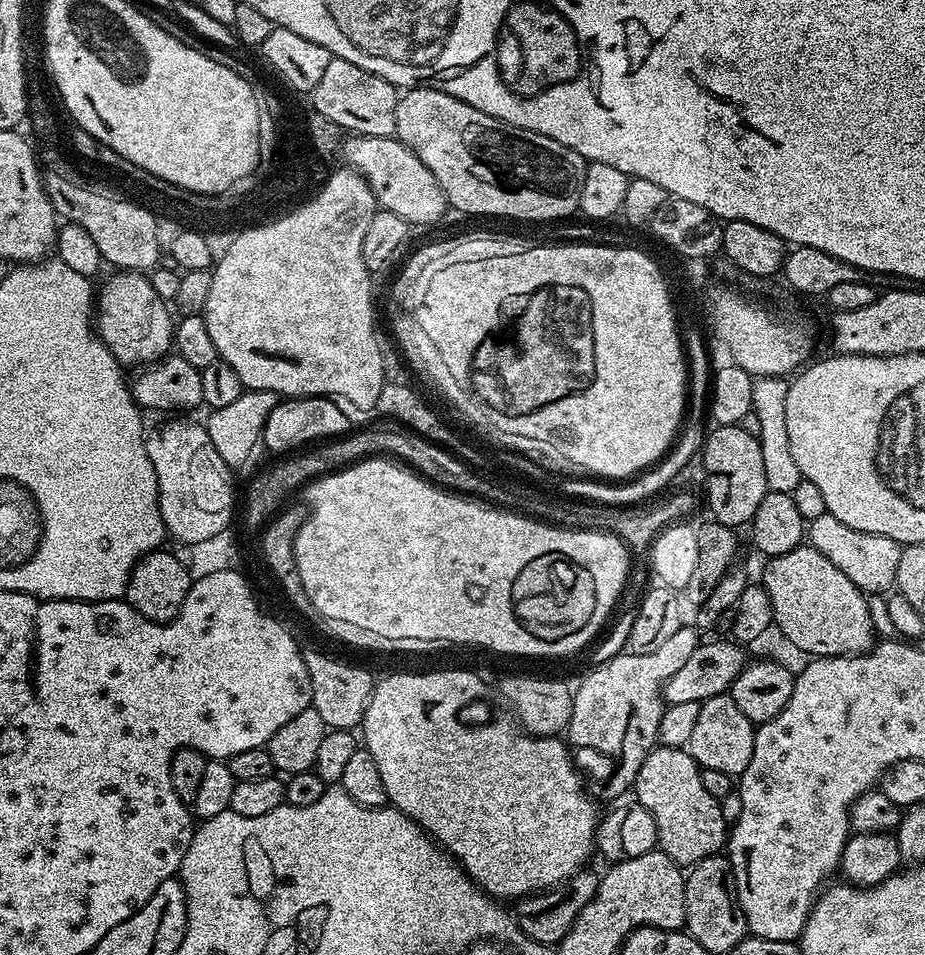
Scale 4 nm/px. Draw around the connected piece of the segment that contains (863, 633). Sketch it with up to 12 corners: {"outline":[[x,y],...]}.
{"outline":[[811,546],[773,556],[775,627],[809,657],[874,643],[868,601]]}

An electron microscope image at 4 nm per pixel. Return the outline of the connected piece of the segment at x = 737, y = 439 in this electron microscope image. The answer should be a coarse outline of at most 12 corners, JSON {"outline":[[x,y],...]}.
{"outline":[[740,424],[704,437],[711,519],[751,525],[769,492],[762,446]]}

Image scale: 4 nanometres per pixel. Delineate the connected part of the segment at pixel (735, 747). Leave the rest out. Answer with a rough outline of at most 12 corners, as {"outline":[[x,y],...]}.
{"outline":[[731,695],[700,703],[687,752],[739,778],[756,728]]}

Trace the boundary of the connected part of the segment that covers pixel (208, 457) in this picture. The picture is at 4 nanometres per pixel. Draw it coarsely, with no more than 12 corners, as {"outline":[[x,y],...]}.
{"outline":[[203,423],[145,435],[165,531],[185,546],[226,530],[234,474]]}

